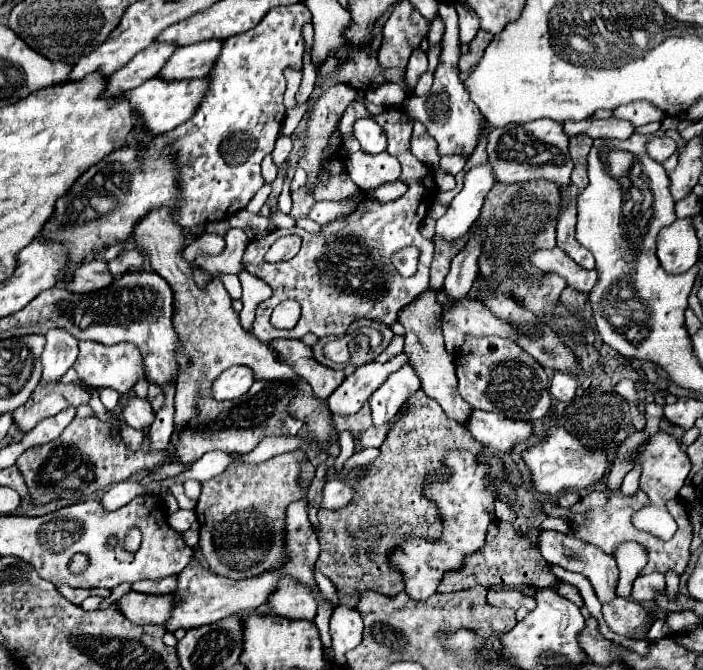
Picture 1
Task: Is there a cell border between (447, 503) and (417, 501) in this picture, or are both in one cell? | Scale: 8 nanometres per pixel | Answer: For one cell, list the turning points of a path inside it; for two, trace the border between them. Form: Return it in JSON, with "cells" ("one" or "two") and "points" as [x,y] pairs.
{"cells":"two","points":[[442,531],[442,520],[438,506],[432,499],[426,497],[425,490],[427,486],[437,482],[437,480],[443,480],[449,476]]}

